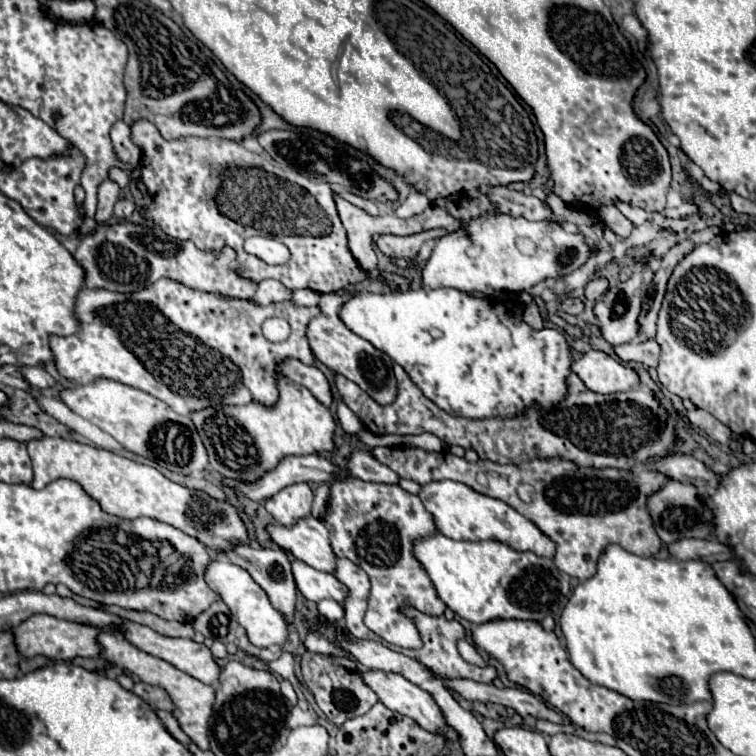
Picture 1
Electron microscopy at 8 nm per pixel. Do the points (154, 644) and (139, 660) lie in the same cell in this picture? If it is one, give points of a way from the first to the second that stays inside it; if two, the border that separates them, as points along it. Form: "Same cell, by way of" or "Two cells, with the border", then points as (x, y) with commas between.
Two cells, with the border (124, 637), (138, 647), (138, 649), (146, 651), (150, 655), (155, 655), (160, 659), (165, 659), (173, 665)

